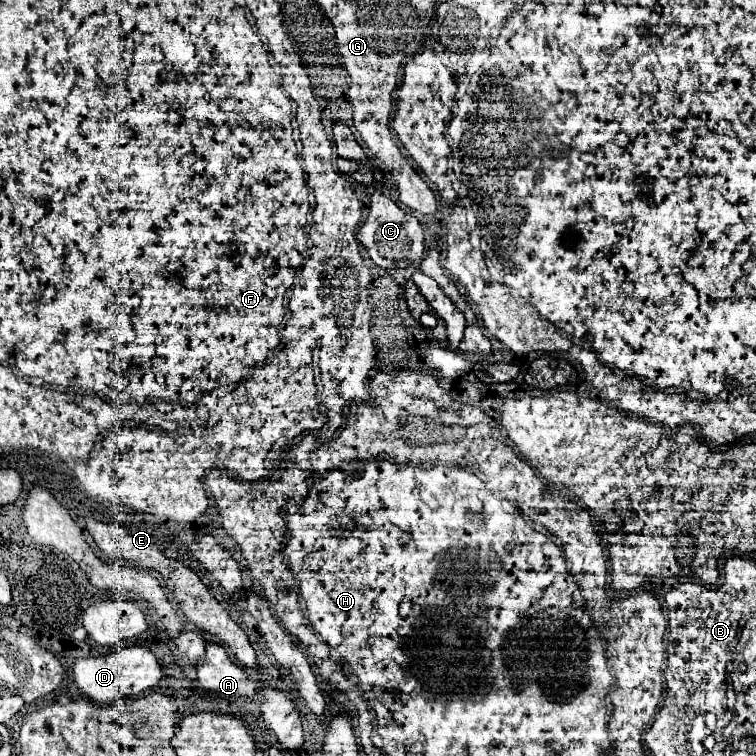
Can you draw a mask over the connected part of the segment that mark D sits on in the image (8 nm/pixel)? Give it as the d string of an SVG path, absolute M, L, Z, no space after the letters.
M136 645L120 649L108 657L76 659L72 671L74 671L76 687L82 693L82 697L86 697L94 703L100 703L100 705L112 703L114 699L120 699L120 697L140 695L146 689L154 687L162 677L162 669L160 669L156 657L152 655L152 651L148 651L144 647L136 647Z

